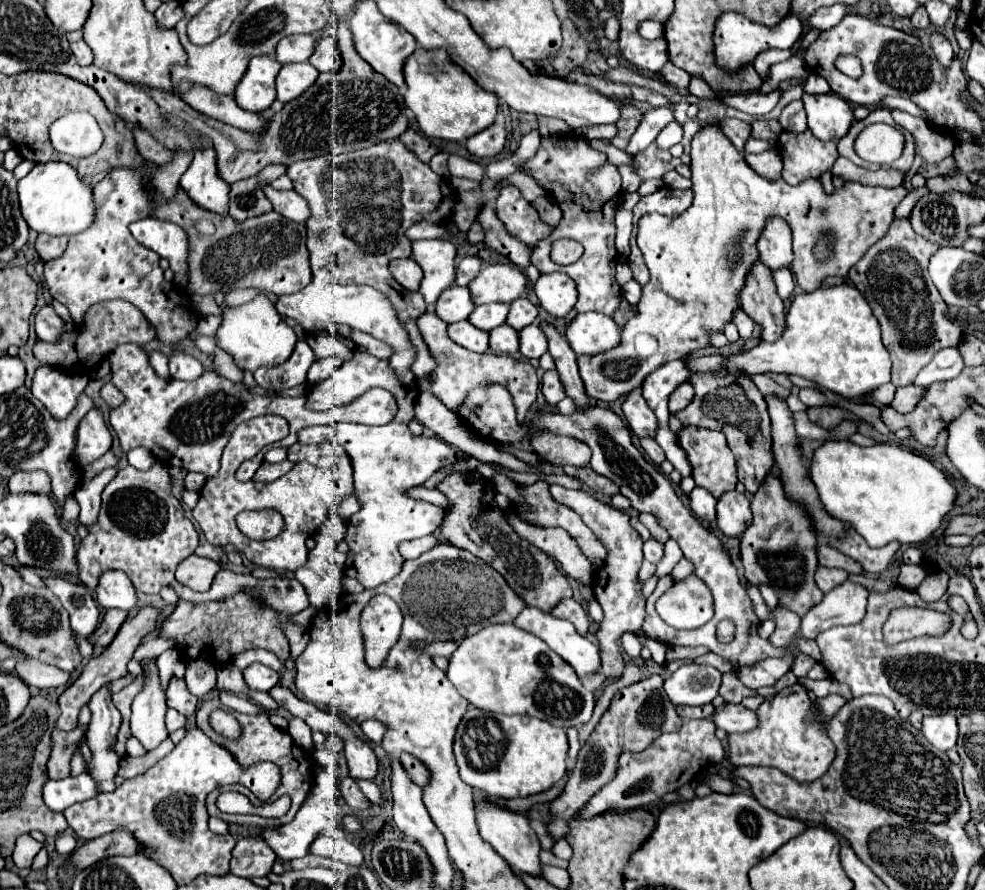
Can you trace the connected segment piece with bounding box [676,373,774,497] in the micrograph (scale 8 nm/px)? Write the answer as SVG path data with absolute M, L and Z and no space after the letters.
M696 373L696 377L690 377L690 385L694 387L694 399L686 409L678 411L676 417L682 425L716 429L726 435L728 447L738 463L738 479L746 485L746 495L752 497L774 467L770 417L762 393L748 377L734 375L712 377L710 373Z

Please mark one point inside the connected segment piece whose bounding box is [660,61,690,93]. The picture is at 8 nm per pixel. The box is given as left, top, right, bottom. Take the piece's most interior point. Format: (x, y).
(671, 73)

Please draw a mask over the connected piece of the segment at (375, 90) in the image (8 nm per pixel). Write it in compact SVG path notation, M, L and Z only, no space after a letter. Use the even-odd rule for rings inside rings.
M350 5L336 7L334 11L338 19L338 43L340 51L344 53L344 67L340 69L340 73L320 73L316 83L310 85L300 97L286 103L282 111L276 113L260 133L248 133L216 119L204 117L172 93L158 89L146 91L160 105L160 109L172 113L174 117L182 117L182 121L186 121L198 133L210 137L218 155L218 173L226 183L256 175L260 169L272 163L270 159L276 159L276 165L290 165L302 159L312 159L328 153L348 153L356 149L366 149L368 145L376 145L380 141L392 141L408 129L404 97L396 85L384 79L384 75L376 73L356 53L352 45L352 33L348 29L348 15L344 15L344 11L350 11Z

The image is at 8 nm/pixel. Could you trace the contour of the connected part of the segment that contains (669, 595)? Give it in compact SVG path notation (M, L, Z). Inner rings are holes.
M696 575L674 583L658 599L658 615L674 629L696 629L712 619L712 593Z

